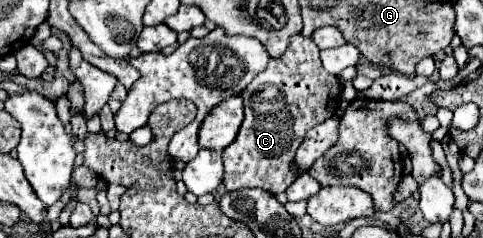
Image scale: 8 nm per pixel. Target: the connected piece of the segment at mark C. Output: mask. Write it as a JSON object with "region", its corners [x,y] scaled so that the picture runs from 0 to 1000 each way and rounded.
{"region":[[[611,143],[578,244],[561,244],[540,319],[499,387],[507,496],[491,580],[462,630],[462,782],[466,798],[540,790],[561,815],[590,807],[611,756],[602,672],[636,546],[685,496],[706,420],[702,328],[673,303],[660,252],[660,202],[644,160]]]}

